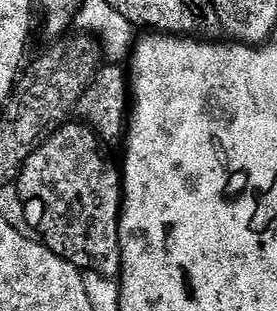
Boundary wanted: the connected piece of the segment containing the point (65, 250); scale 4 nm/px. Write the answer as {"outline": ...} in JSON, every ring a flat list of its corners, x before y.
{"outline":[[69,122,63,124,61,128,56,129,39,148,34,149,34,151,28,155,26,162,20,167,18,187,20,190,20,197,24,203,24,209,26,210,28,227,34,230,34,232,36,228,37,233,35,232,35,235,39,237,46,247,52,250,58,257,65,259,66,262,72,263,74,267,79,268,83,273,93,272,94,274,102,274,103,276,116,278,120,275,120,205,124,202,122,172,117,165,115,168,115,166,104,157,104,152,100,149,100,140,101,137,83,122]]}

